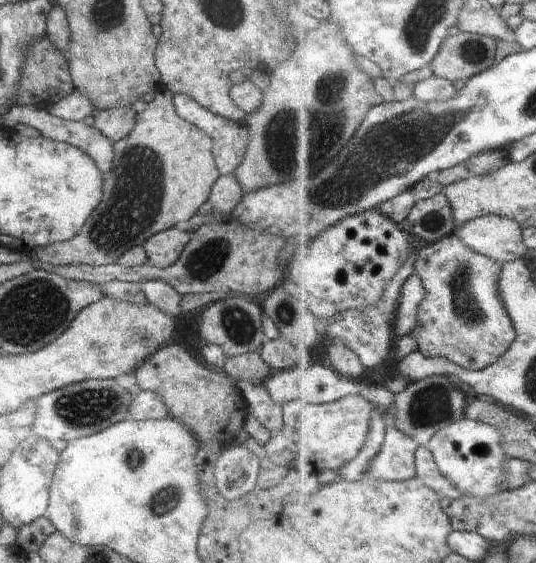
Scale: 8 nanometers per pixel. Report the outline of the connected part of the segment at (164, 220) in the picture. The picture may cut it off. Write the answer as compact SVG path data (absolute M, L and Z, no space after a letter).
M164 87L158 88L147 108L137 113L133 132L112 144L113 166L108 172L101 173L101 204L97 204L97 208L91 212L81 232L71 240L33 249L30 252L32 258L52 266L114 264L131 248L142 246L151 236L174 228L178 222L189 220L200 209L207 207L209 194L220 178L213 160L213 144L203 130L177 115L173 95Z

